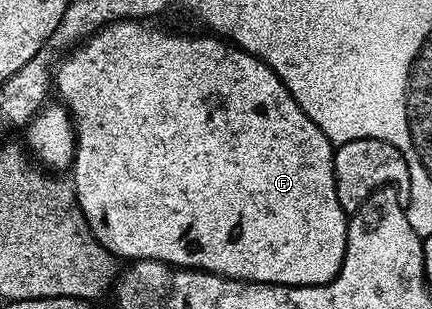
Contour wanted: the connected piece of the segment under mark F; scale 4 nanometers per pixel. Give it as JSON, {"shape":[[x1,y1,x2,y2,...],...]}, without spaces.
{"shape":[[126,16,94,29,88,38,72,47,56,63,55,90,61,93,60,101,69,111,75,127,71,181,77,191,77,203,85,214,91,233,118,259,154,258,156,262,167,262,178,268,207,270,247,282,321,286,341,270,349,245,350,219,341,206,337,191,334,143,311,121,305,107,294,100,293,93,266,62,262,62,256,54,249,54,209,34,176,34,173,30,164,30,149,22,136,22,132,16]]}

